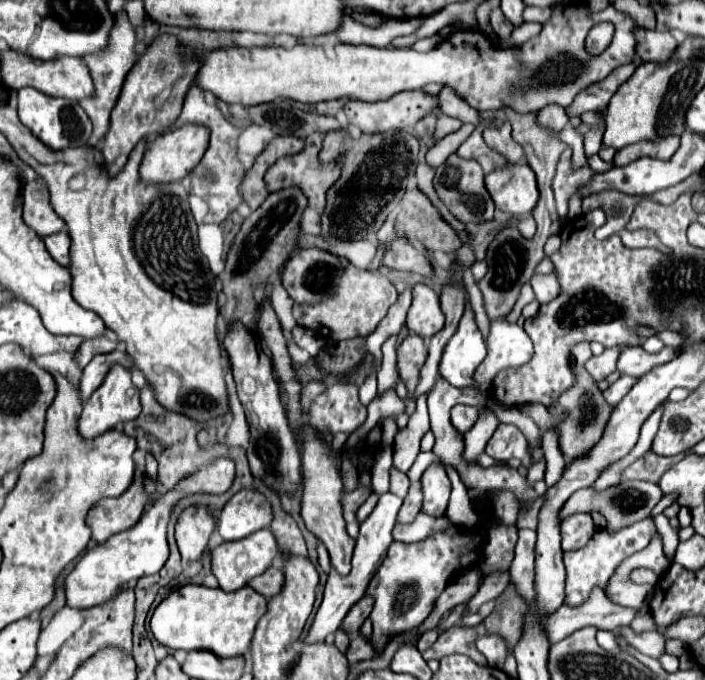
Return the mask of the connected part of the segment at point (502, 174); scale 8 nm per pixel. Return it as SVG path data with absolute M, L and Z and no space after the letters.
M515 163L487 173L485 185L495 201L495 207L515 217L531 213L539 199L535 173L527 167L527 163Z

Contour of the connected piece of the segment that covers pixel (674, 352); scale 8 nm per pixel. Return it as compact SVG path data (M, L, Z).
M627 347L623 349L619 361L617 361L617 371L621 375L631 375L631 377L643 377L647 371L653 367L659 367L663 363L669 363L671 359L679 357L677 347L663 347L659 353L647 353L643 347Z

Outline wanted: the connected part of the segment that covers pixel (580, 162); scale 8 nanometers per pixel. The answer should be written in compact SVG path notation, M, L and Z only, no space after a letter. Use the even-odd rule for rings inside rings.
M565 127L563 131L557 133L557 137L561 141L565 141L571 149L573 149L573 157L575 157L575 167L587 167L587 159L585 159L585 151L583 151L583 135L577 133L573 127Z

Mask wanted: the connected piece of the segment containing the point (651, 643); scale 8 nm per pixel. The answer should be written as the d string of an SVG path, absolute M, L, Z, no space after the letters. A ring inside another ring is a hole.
M633 625L631 627L621 627L619 635L633 647L637 647L641 653L649 655L649 657L661 657L665 653L665 637L659 631L645 631L641 633L641 625ZM639 631L639 633L633 633Z

